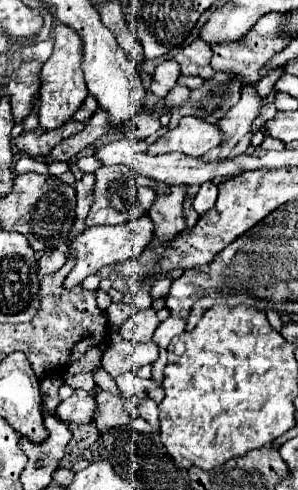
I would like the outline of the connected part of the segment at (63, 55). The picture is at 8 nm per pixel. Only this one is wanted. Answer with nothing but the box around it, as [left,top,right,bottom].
[40,24,88,130]

